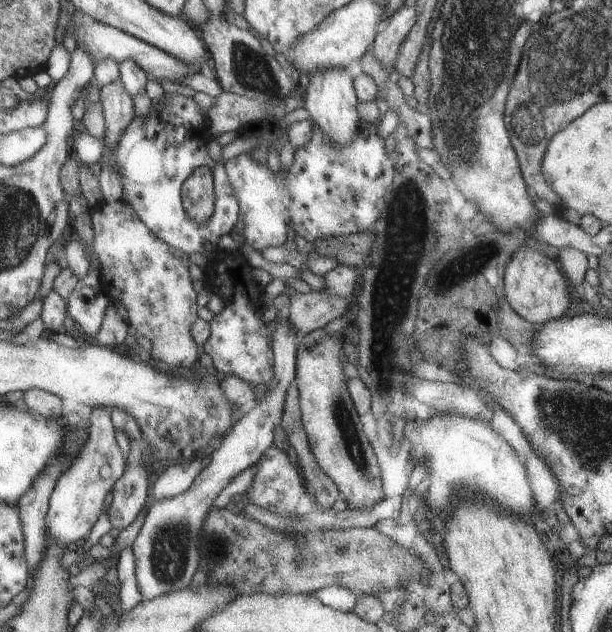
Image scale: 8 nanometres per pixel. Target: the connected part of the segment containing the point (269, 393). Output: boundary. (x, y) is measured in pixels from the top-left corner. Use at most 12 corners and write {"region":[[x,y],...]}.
{"region":[[295,330],[272,331],[272,381],[185,491],[155,500],[132,543],[138,592],[190,585],[211,502],[278,441]]}

